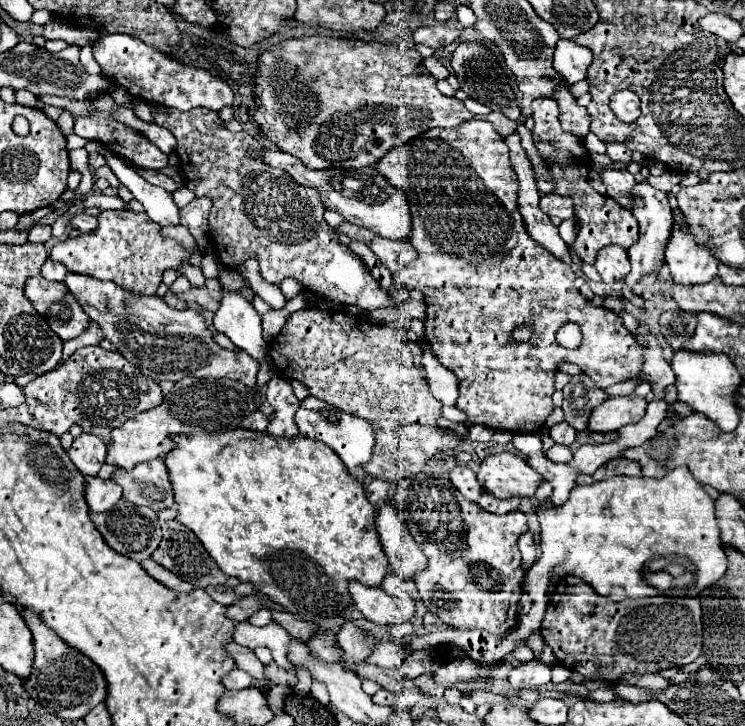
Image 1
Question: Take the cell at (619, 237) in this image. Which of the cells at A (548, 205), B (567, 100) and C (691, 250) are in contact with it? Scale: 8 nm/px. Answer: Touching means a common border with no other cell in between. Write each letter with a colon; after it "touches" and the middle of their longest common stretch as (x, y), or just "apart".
A: touches (570, 198)
B: touches (560, 121)
C: apart

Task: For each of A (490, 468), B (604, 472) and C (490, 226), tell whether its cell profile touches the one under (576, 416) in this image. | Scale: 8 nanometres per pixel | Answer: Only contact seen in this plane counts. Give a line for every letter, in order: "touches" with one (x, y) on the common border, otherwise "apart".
A: apart
B: apart
C: touches (593, 380)

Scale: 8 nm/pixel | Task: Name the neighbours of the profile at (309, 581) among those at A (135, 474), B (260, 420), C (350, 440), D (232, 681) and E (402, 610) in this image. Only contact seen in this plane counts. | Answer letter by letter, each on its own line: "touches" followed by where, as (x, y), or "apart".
A: touches (169, 481)
B: touches (252, 429)
C: touches (329, 447)
D: apart
E: touches (358, 582)

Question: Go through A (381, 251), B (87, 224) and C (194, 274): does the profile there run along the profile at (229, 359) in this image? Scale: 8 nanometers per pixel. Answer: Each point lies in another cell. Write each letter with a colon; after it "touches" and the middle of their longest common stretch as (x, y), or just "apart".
A: apart
B: apart
C: apart

